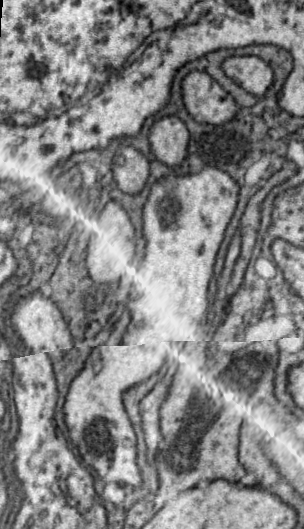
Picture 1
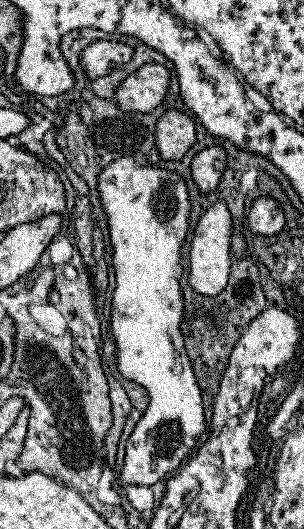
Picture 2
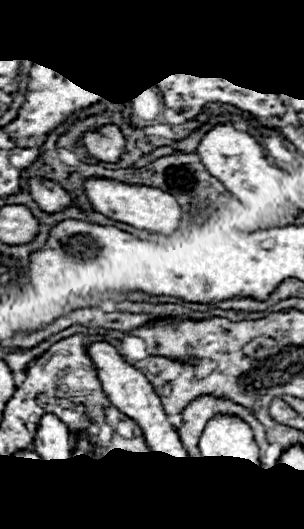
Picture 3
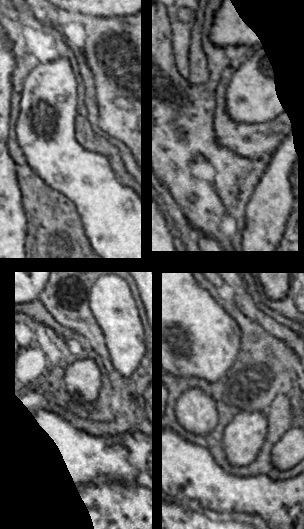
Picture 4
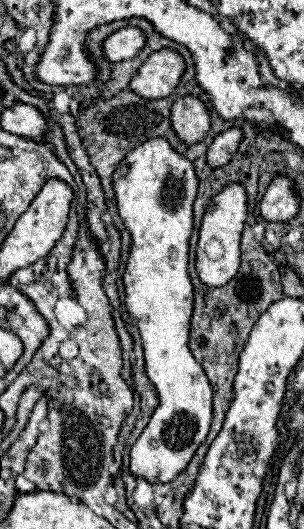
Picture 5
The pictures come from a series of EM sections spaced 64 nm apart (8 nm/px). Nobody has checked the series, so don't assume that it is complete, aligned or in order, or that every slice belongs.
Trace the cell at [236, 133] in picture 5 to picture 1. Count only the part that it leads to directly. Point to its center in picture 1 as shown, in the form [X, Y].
[129, 169]

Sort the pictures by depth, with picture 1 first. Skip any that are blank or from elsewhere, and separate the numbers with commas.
1, 2, 3, 4, 5

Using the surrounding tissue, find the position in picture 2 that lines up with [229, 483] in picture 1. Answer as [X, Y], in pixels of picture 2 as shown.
[26, 470]

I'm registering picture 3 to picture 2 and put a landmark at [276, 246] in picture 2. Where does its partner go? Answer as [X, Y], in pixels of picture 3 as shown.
[141, 142]

